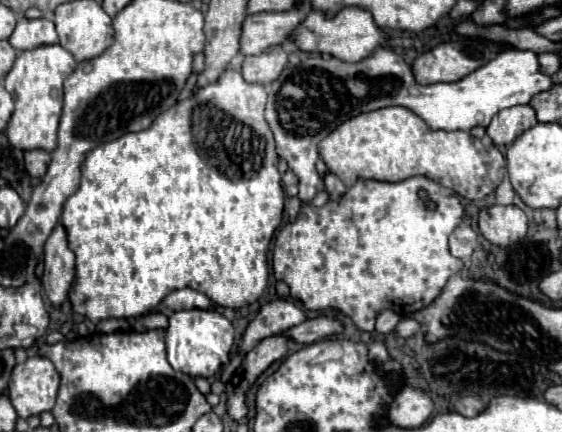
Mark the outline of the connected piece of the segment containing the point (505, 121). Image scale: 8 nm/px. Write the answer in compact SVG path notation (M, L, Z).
M516 105L496 113L490 125L486 127L486 135L492 139L496 147L502 147L510 145L520 133L534 127L536 123L536 113L530 105Z

